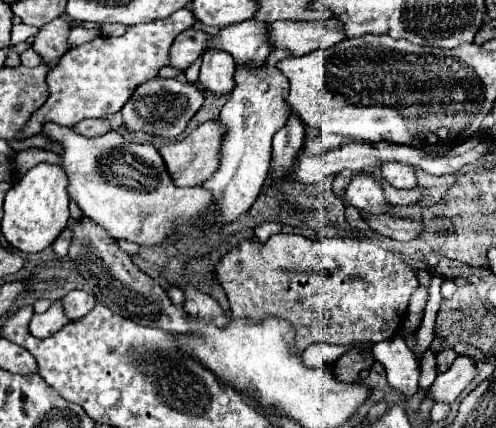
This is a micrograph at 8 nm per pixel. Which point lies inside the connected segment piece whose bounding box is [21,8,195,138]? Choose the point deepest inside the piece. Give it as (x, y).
(95, 79)

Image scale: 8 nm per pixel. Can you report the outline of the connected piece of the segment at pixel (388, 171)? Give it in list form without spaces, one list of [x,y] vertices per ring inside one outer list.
[[[387,162],[379,166],[381,176],[395,188],[411,190],[415,188],[415,168],[401,164],[401,162]]]

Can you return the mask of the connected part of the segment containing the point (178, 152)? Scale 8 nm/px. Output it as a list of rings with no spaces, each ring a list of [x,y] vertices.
[[[219,120],[201,124],[191,136],[179,142],[167,142],[159,152],[167,164],[167,170],[177,186],[199,186],[203,184],[215,170],[219,168],[219,152],[221,152],[221,140],[225,136],[225,128]]]

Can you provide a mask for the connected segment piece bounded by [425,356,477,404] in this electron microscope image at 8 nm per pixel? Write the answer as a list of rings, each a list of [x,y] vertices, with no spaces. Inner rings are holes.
[[[459,356],[455,360],[455,364],[451,364],[451,368],[443,374],[439,374],[435,378],[435,382],[431,384],[431,388],[427,390],[427,398],[433,402],[443,402],[443,404],[453,404],[457,400],[457,396],[467,388],[467,384],[473,380],[475,376],[475,360],[473,358],[463,358]]]

